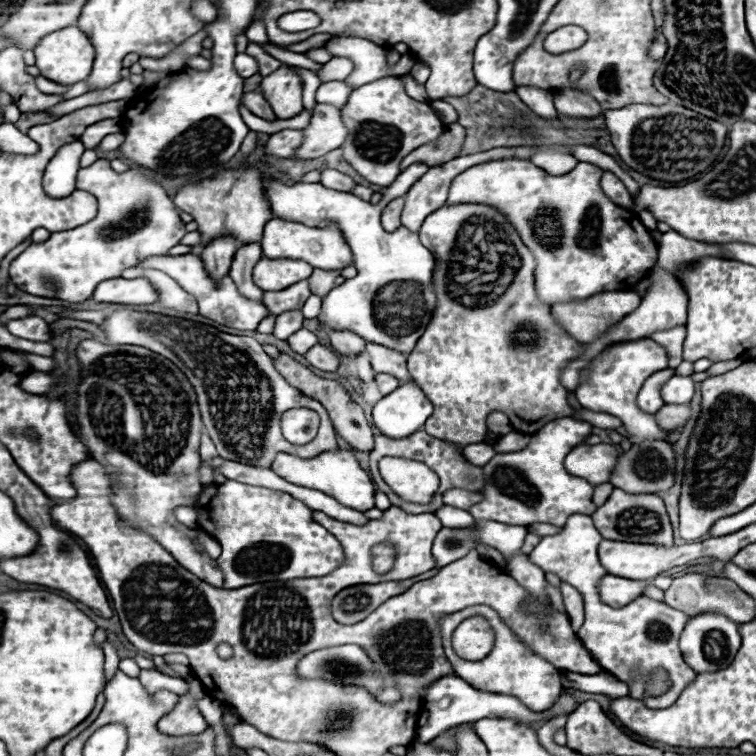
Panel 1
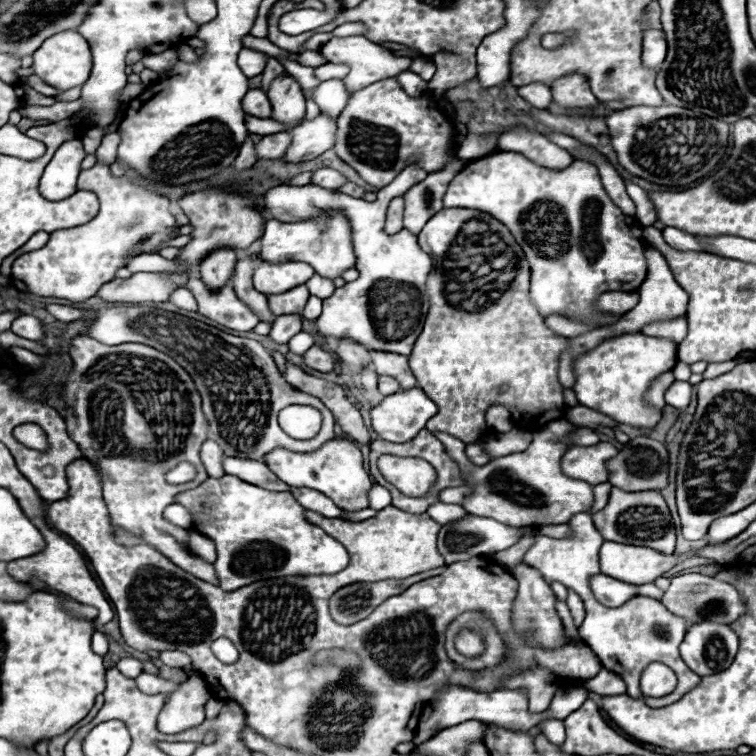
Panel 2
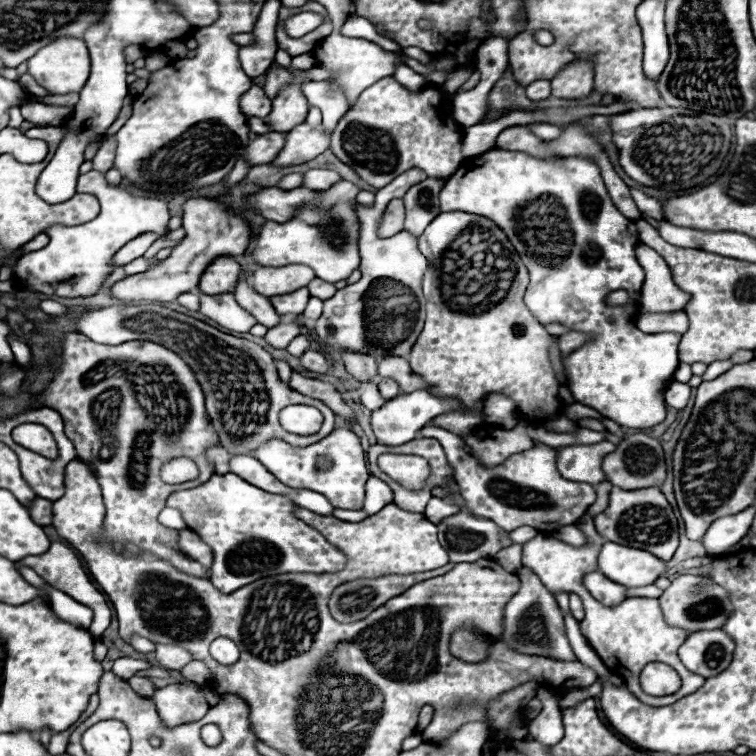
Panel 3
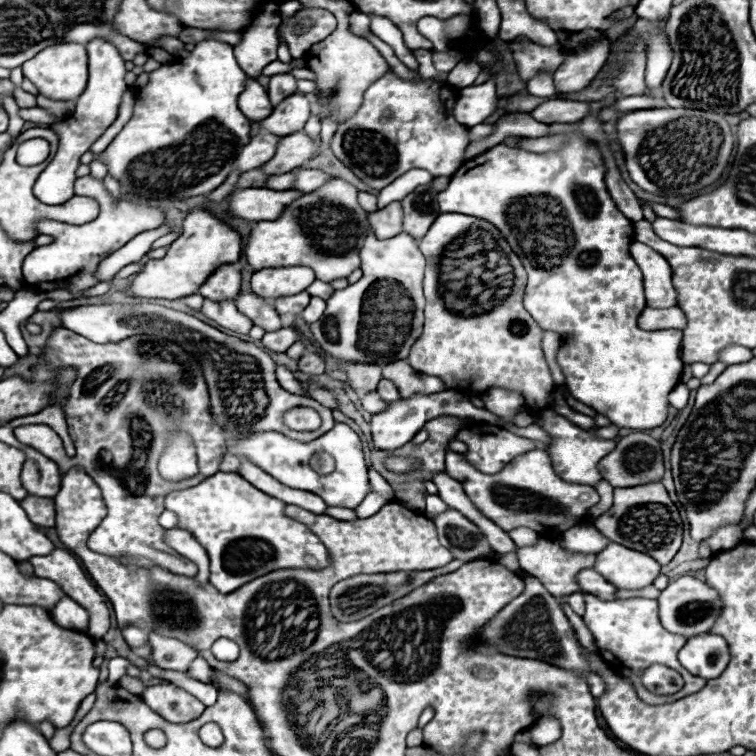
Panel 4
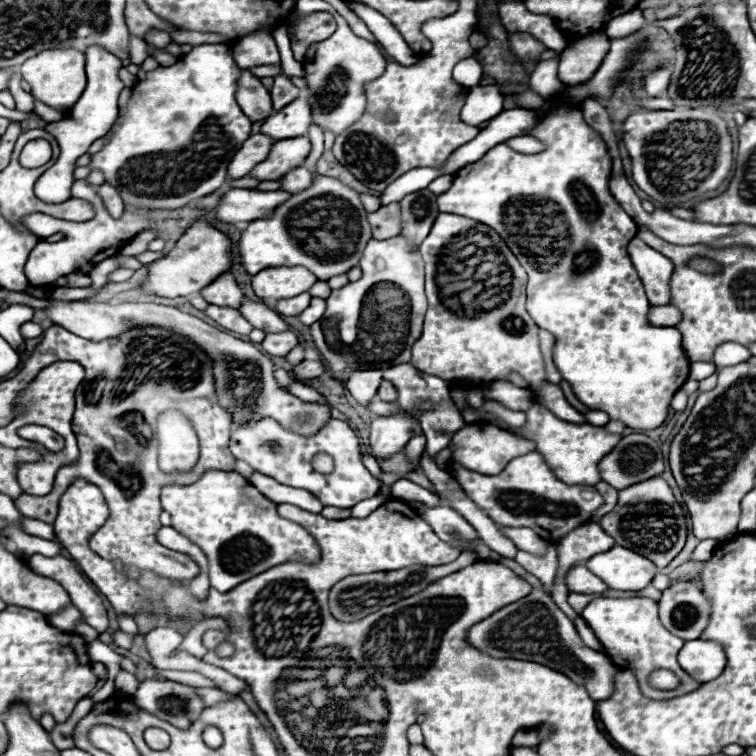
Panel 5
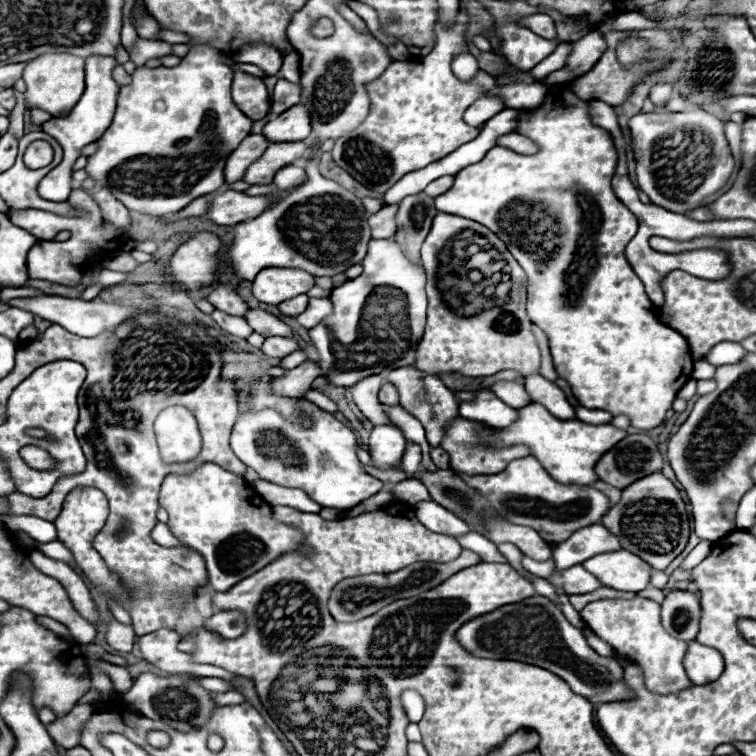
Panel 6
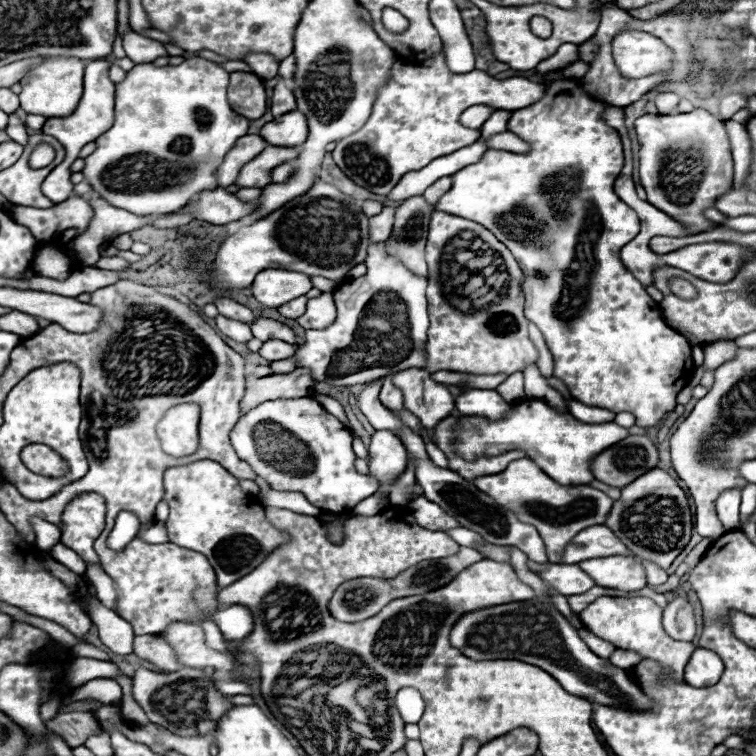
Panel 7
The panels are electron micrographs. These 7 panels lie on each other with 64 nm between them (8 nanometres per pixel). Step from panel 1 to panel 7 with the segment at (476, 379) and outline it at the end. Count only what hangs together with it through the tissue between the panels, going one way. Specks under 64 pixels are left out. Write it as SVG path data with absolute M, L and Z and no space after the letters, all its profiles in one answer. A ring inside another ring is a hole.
M434 210L430 216L430 230L426 242L426 262L428 262L428 342L426 342L426 370L452 370L466 374L514 374L526 364L538 360L538 350L528 338L528 320L524 316L524 294L522 282L524 274L516 264L510 250L484 226L470 222L460 216ZM488 258L486 266L478 266L480 260ZM474 276L474 286L470 284ZM502 312L502 314L498 314Z

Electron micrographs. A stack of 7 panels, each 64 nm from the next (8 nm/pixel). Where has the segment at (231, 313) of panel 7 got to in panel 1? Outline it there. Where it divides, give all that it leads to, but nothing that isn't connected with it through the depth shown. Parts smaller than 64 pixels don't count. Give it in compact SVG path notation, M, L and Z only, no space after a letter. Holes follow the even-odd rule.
M216 238L212 240L200 254L204 270L212 278L224 278L234 262L234 254L238 250L238 242L234 238Z

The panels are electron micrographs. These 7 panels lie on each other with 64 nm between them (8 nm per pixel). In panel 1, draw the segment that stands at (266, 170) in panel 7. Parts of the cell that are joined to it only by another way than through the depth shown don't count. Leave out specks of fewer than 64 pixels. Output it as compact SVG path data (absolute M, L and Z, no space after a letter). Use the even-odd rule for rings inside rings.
M318 104L312 120L302 128L302 146L294 152L294 158L318 158L330 150L336 150L346 140L346 128L340 118L340 108Z

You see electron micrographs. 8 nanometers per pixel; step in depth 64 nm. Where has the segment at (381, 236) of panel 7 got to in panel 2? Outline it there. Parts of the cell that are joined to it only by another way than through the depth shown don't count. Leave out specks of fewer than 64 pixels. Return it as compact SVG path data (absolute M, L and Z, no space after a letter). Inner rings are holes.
M394 198L390 202L388 214L386 214L386 226L384 232L386 234L396 234L402 230L402 218L404 218L404 200L402 198Z

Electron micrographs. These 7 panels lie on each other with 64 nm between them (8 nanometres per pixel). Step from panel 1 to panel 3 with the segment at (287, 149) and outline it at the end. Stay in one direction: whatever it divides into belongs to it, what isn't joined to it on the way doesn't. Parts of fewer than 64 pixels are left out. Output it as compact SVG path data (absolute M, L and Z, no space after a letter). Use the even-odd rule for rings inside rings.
M278 132L260 134L256 140L252 140L246 146L244 160L248 166L270 164L276 158L276 154L282 150L282 146L284 146L284 134L278 134Z

